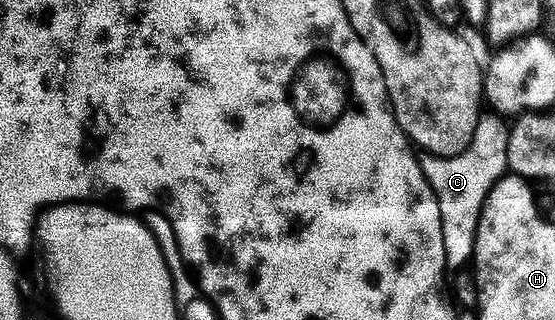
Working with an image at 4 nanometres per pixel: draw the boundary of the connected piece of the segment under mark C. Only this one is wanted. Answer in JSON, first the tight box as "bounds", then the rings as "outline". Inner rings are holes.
{"bounds":[420,113,510,269],"outline":[[[483,113],[477,118],[475,133],[471,133],[471,141],[467,149],[458,155],[420,156],[421,168],[435,193],[435,201],[439,205],[439,221],[443,225],[443,249],[445,250],[445,266],[449,269],[461,269],[473,258],[475,245],[475,229],[479,225],[479,213],[483,209],[483,201],[491,193],[491,189],[506,174],[507,141],[510,124],[495,113]]]}

